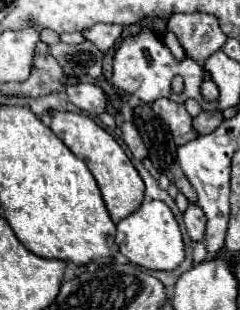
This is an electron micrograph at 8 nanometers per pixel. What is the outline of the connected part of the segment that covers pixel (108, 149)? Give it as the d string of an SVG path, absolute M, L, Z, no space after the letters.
M55 112L51 130L55 132L55 136L59 136L63 140L63 144L77 158L81 158L87 164L87 168L91 170L93 178L99 184L103 202L115 224L121 222L123 218L127 218L129 214L133 214L141 206L143 192L145 192L145 184L143 184L141 176L137 174L135 166L131 164L131 160L127 158L123 148L113 140L111 134L107 134L101 126L97 126L95 120L91 120L89 116L79 114L79 112Z

